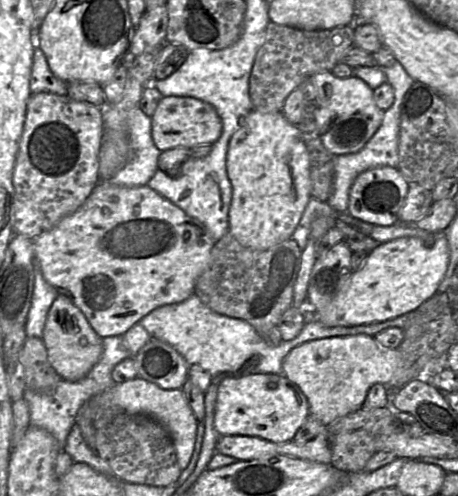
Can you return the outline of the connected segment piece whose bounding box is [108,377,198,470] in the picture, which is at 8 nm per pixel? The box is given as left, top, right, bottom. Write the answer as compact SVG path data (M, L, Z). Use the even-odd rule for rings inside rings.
M137 377L121 384L113 384L108 389L108 395L112 404L125 413L148 416L161 423L172 437L180 468L187 468L194 452L198 421L181 389L161 389Z

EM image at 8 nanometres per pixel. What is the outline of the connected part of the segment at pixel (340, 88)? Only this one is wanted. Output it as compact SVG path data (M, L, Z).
M332 71L318 72L313 80L317 90L315 120L323 145L334 156L360 151L378 130L385 114L373 99L374 90L356 76L342 79Z

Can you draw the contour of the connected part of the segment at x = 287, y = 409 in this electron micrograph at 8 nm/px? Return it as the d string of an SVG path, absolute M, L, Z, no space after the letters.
M283 374L227 376L218 384L214 426L220 436L242 435L274 443L293 441L310 416L302 391Z

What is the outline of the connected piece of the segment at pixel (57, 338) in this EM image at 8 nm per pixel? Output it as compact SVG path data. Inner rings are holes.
M58 295L54 300L48 312L42 339L50 364L67 381L84 378L99 361L103 351L102 338L90 326L82 312L64 295Z

